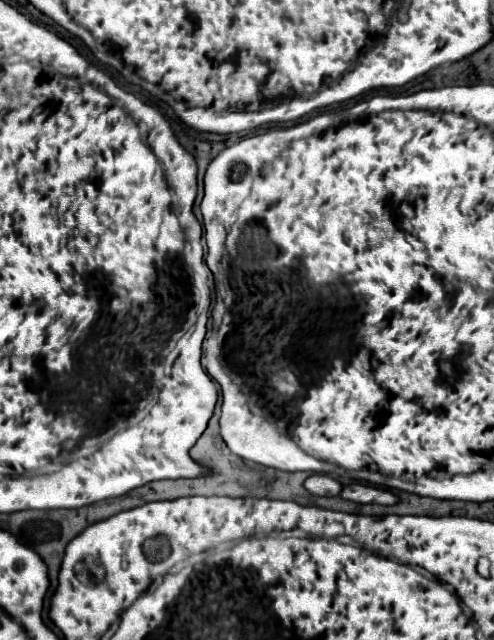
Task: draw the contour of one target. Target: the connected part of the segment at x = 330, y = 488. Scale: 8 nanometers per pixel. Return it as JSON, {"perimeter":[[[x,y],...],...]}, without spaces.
{"perimeter":[[[312,474],[310,478],[306,478],[304,488],[314,496],[338,496],[342,484],[326,474]]]}

